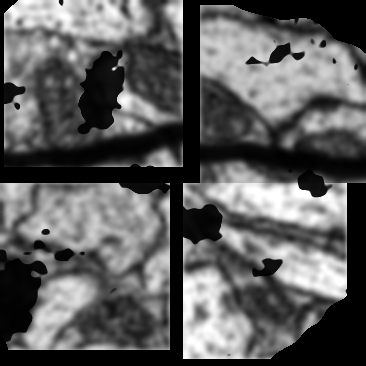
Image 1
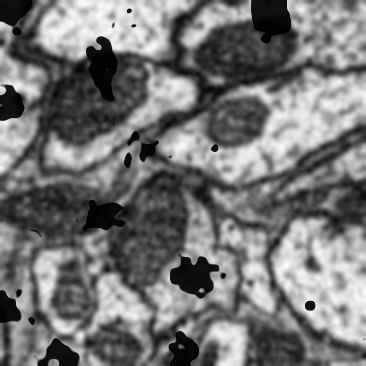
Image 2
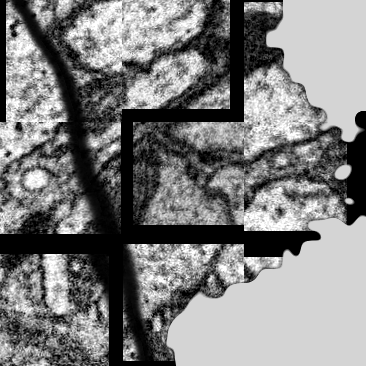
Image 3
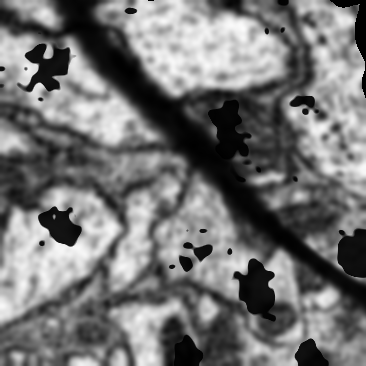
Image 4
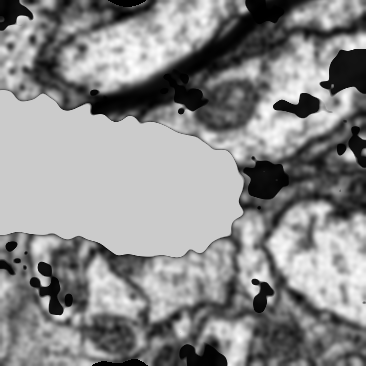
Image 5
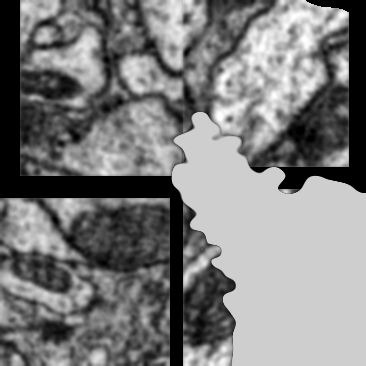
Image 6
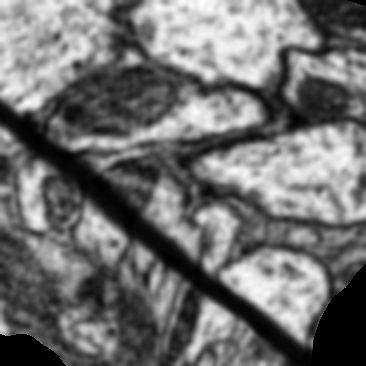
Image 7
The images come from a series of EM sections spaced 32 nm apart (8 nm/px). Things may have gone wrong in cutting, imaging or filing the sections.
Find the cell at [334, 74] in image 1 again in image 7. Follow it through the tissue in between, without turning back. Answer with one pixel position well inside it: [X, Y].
[243, 34]

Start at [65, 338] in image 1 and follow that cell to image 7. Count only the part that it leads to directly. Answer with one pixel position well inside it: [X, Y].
[205, 365]

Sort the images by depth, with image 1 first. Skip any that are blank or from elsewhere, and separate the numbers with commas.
1, 2, 5, 4, 6, 3, 7

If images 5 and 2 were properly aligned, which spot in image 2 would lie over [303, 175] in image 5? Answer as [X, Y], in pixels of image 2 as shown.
[303, 186]

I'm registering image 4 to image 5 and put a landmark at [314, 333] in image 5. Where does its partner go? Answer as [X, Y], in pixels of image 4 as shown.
[61, 327]

